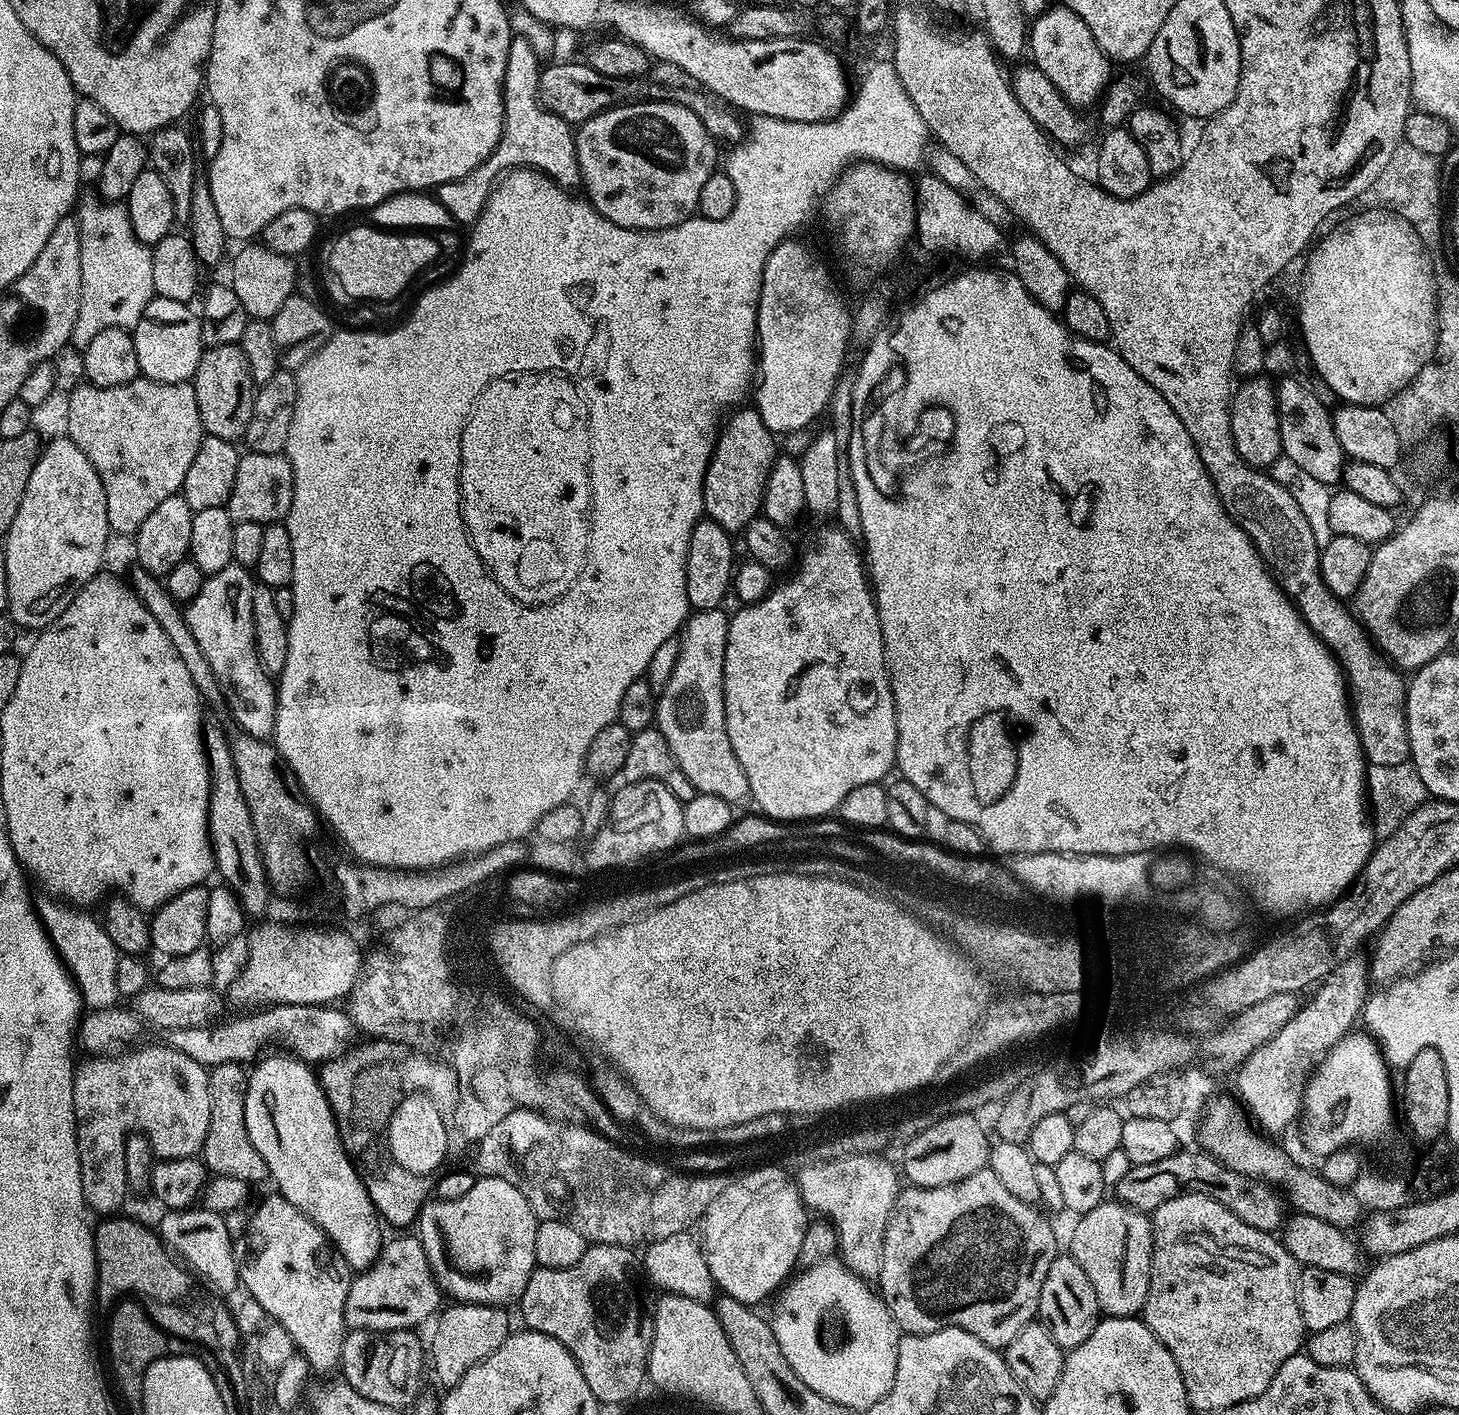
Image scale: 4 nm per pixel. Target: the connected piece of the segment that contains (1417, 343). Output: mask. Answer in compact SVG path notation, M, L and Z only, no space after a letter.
M1373 206L1369 212L1360 212L1349 220L1344 220L1325 240L1317 239L1314 247L1307 253L1308 261L1302 264L1304 278L1298 285L1300 292L1300 332L1304 335L1304 344L1308 347L1308 356L1316 367L1324 384L1346 404L1366 404L1384 406L1392 396L1398 395L1415 378L1420 370L1433 363L1437 355L1437 309L1436 284L1432 274L1432 262L1429 251L1425 248L1413 225L1403 220L1394 212L1385 211L1380 206Z

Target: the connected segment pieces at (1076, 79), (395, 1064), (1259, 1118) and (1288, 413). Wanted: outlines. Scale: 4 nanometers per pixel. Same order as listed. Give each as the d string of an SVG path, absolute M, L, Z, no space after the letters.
M1049 7L1044 15L1031 21L1030 56L1036 67L1042 70L1042 74L1046 74L1046 78L1050 78L1050 82L1073 109L1081 110L1096 99L1099 101L1109 87L1108 57L1098 46L1098 42L1094 42L1094 34L1090 34L1086 22L1082 22L1078 14L1066 7Z
M372 1038L364 1043L368 1044L357 1043L343 1056L323 1061L318 1072L320 1085L332 1107L344 1150L364 1179L381 1221L400 1228L396 1230L404 1230L407 1224L415 1225L419 1221L420 1212L434 1190L424 1184L424 1180L416 1180L416 1176L404 1176L404 1172L388 1160L388 1152L384 1152L384 1144L380 1144L380 1132L384 1132L384 1120L388 1120L396 1096L400 1096L400 1088L432 1088L432 1092L444 1092L444 1088L452 1088L452 1080L436 1080L440 1068L428 1064L430 1055L420 1060L425 1053L411 1051L407 1043L400 1042L397 1048L388 1048L390 1040Z
M1349 954L1343 957L1336 967L1324 977L1319 987L1315 989L1315 992L1317 991L1316 997L1305 1008L1303 1005L1296 1015L1290 1018L1290 1022L1286 1022L1286 1026L1282 1026L1282 1030L1277 1036L1264 1041L1255 1052L1250 1054L1250 1058L1240 1065L1235 1073L1235 1076L1237 1075L1237 1094L1235 1093L1235 1095L1242 1101L1243 1107L1250 1113L1251 1119L1265 1133L1280 1132L1283 1128L1288 1128L1291 1124L1293 1127L1297 1123L1302 1111L1305 1081L1309 1079L1313 1069L1324 1060L1328 1052L1339 1043L1340 1039L1353 1031L1352 1023L1361 1019L1364 1003L1370 999L1368 984L1370 985L1369 961L1365 957L1363 960L1360 954Z
M1284 378L1279 383L1275 385L1275 389L1276 409L1280 415L1281 453L1306 474L1310 474L1310 478L1318 478L1318 482L1329 486L1339 485L1346 467L1346 457L1332 429L1329 409L1324 409L1323 402L1318 397L1311 396L1296 378Z

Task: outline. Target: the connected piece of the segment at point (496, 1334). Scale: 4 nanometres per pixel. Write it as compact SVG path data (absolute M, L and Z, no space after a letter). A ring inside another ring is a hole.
M462 1304L445 1307L435 1321L436 1333L430 1340L430 1364L436 1367L436 1376L447 1386L455 1384L474 1366L490 1358L508 1341L510 1327L503 1307L494 1304ZM445 1311L445 1312L444 1312ZM444 1312L444 1313L443 1313ZM440 1320L440 1321L439 1321Z

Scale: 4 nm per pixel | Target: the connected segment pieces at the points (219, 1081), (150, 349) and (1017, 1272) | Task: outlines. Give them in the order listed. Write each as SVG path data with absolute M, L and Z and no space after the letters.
M219 1064L209 1071L210 1126L206 1130L202 1159L212 1176L238 1178L249 1186L256 1186L259 1180L267 1181L269 1174L262 1154L254 1150L254 1142L250 1142L250 1134L246 1130L248 1077L243 1064Z
M156 296L146 306L138 326L132 332L134 350L138 354L140 376L159 384L183 384L196 375L200 355L206 347L200 333L200 317L182 302Z
M989 1167L950 1186L905 1189L897 1195L896 1206L888 1217L878 1277L878 1292L892 1319L901 1333L909 1336L961 1328L991 1348L1007 1348L1027 1324L1037 1319L1042 1282L1046 1282L1046 1270L1058 1255L1056 1236L1045 1213L1022 1202L1022 1198L1014 1198Z

